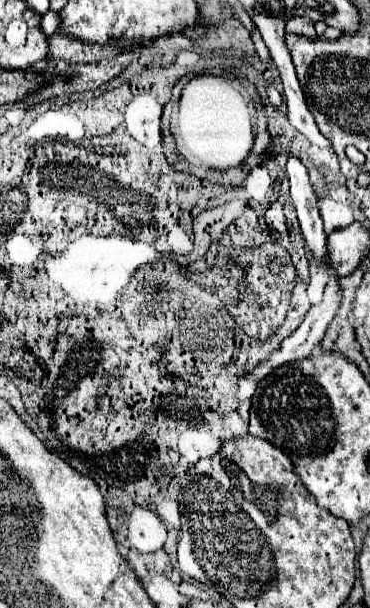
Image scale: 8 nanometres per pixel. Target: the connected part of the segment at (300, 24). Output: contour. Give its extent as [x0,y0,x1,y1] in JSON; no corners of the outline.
[287,16,317,38]

